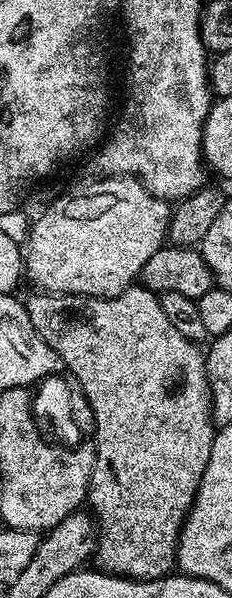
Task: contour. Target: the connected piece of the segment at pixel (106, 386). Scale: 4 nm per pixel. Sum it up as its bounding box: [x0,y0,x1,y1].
[24,286,215,580]

